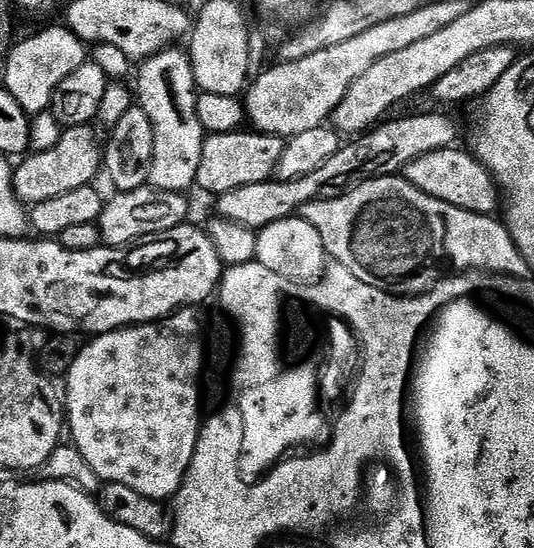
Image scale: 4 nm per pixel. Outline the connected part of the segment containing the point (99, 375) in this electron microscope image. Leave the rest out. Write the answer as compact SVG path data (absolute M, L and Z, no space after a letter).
M136 325L132 327L121 327L117 331L108 331L106 335L98 335L90 338L85 348L77 351L77 359L71 365L67 376L67 390L65 392L65 409L67 412L67 431L73 439L72 446L77 448L79 453L95 469L95 473L105 483L118 483L127 485L127 489L135 489L135 493L143 493L143 497L151 497L158 501L172 500L177 490L181 488L181 482L185 479L185 474L189 472L191 461L197 452L197 442L203 426L203 416L201 417L201 396L203 395L203 385L195 385L193 389L181 389L175 393L177 399L169 399L169 389L161 391L161 385L157 383L159 379L141 379L141 330Z

